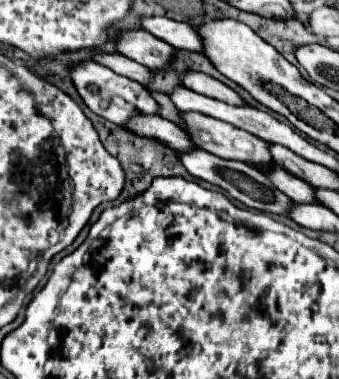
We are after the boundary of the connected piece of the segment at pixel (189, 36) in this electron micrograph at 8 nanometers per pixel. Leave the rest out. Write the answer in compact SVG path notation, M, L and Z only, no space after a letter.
M151 16L143 18L143 28L151 32L153 36L169 42L171 46L179 50L189 50L189 52L201 52L203 54L203 38L199 32L187 24L187 22L177 22L171 18L161 18L161 16Z

